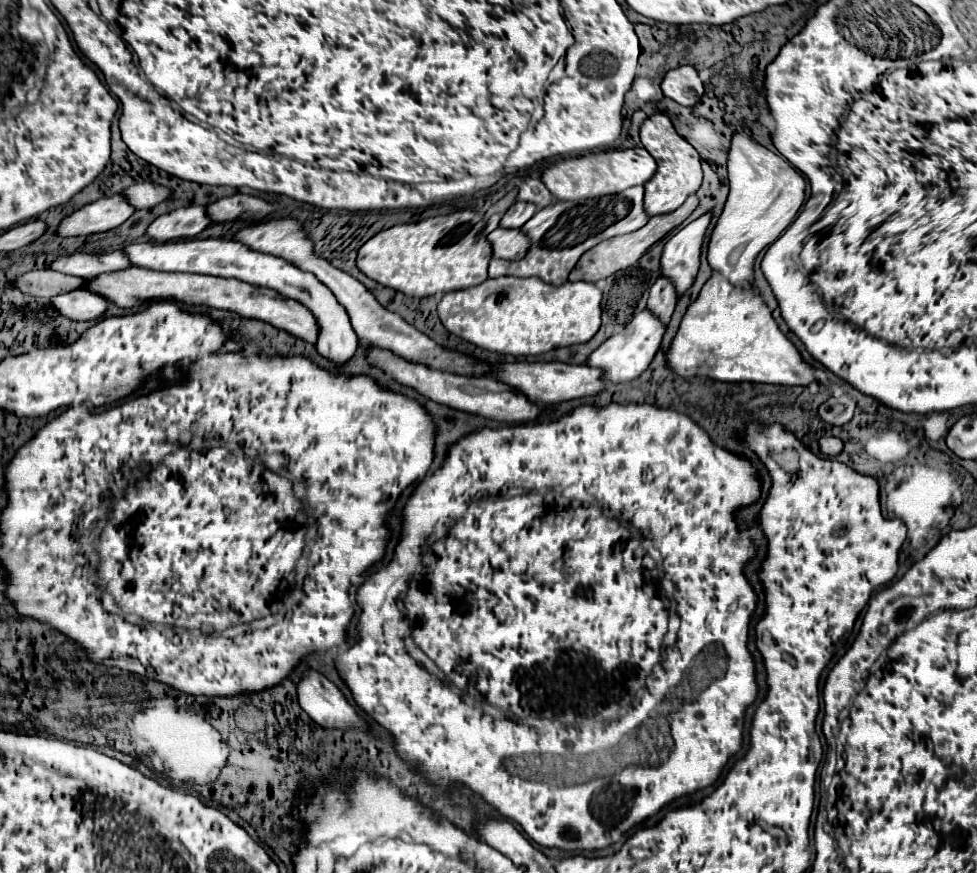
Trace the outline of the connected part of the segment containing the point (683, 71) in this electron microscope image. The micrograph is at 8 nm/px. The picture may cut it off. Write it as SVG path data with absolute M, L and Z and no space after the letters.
M679 66L665 74L661 90L665 96L683 106L695 106L695 102L703 96L703 82L693 66Z

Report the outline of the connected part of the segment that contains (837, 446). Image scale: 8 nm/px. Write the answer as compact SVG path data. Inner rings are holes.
M829 436L829 438L821 438L819 440L819 446L821 446L821 452L827 454L827 456L837 456L841 450L843 450L843 440L835 438L835 436Z

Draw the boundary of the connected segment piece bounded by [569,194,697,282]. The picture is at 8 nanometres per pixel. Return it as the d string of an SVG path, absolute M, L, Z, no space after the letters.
M689 196L687 202L683 206L679 206L679 210L675 212L669 212L667 216L653 216L647 226L631 232L631 234L623 234L623 236L615 236L599 246L593 246L589 252L585 252L581 258L579 258L575 270L571 270L569 274L569 282L577 282L577 280L585 280L585 282L597 282L601 278L607 278L611 274L615 274L617 270L621 268L627 268L631 264L635 264L655 242L659 242L663 236L667 236L671 230L675 230L677 226L681 226L687 216L697 208L697 196Z

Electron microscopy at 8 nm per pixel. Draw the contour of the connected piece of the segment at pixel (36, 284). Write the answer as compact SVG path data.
M33 270L33 272L19 276L19 280L15 284L23 292L29 292L33 296L53 298L53 296L77 290L79 286L85 286L87 278L69 276L69 274L61 274L55 270Z

